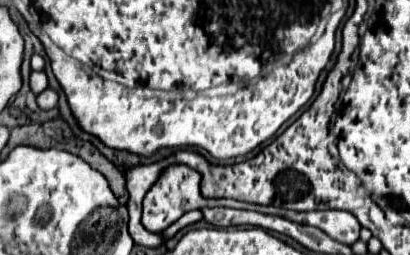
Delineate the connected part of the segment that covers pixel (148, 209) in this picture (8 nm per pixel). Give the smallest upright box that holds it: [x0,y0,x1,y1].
[143,166,237,232]

